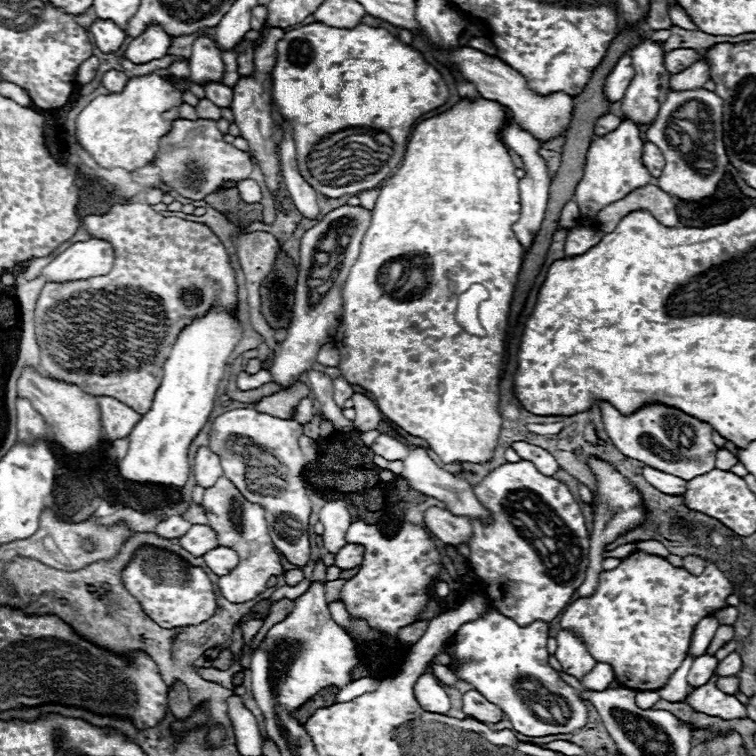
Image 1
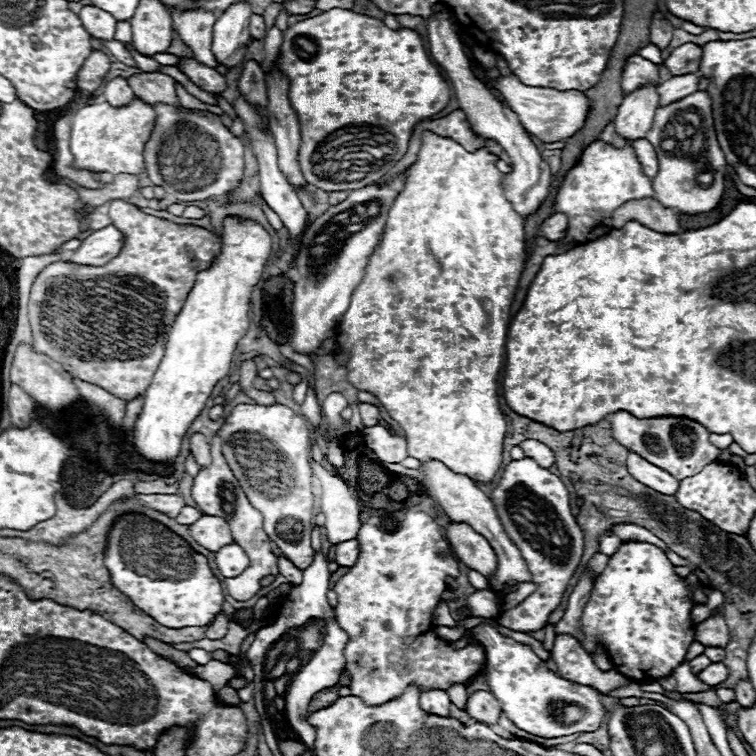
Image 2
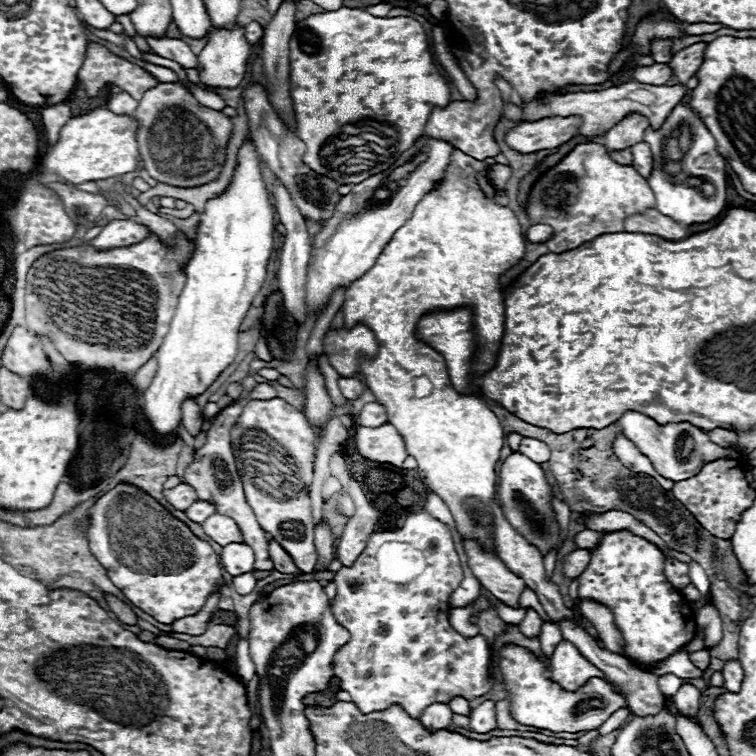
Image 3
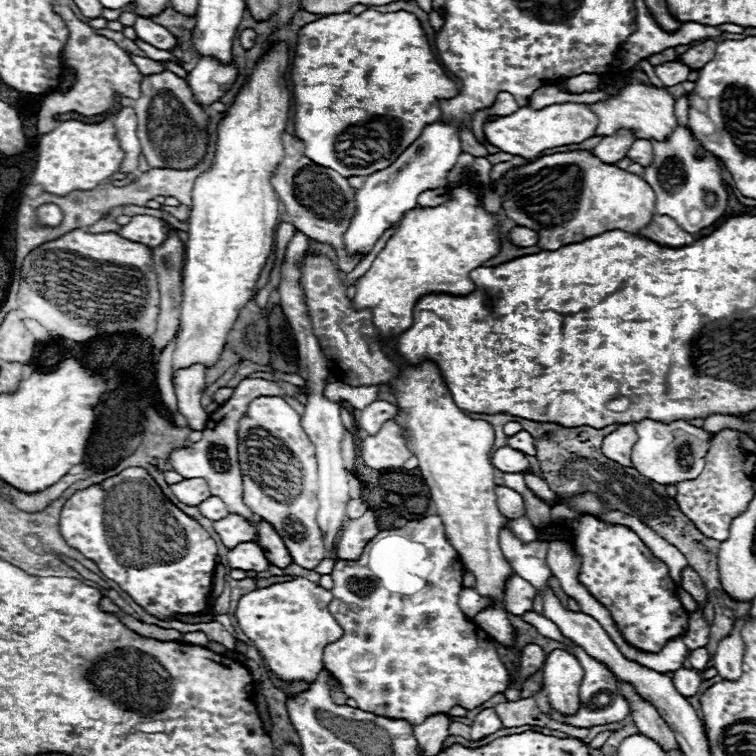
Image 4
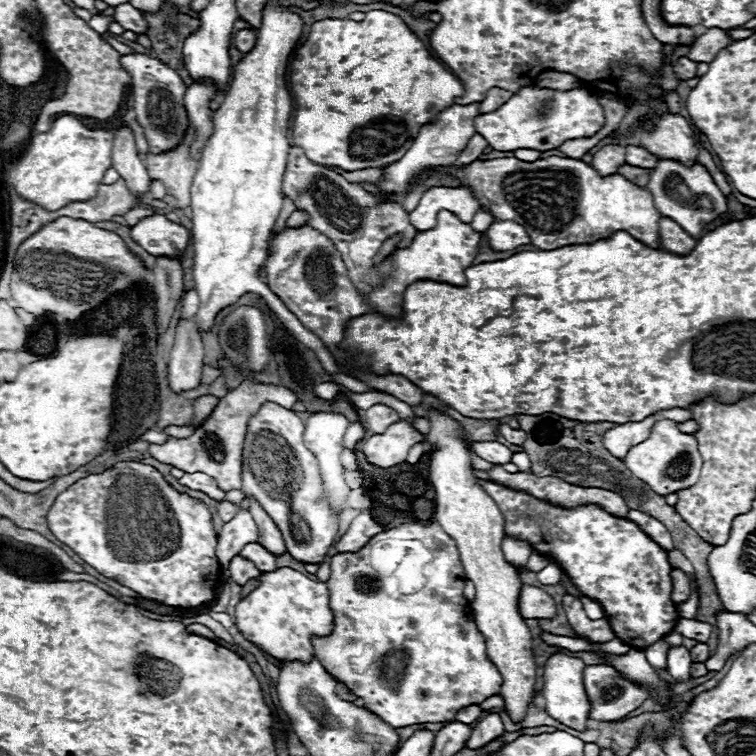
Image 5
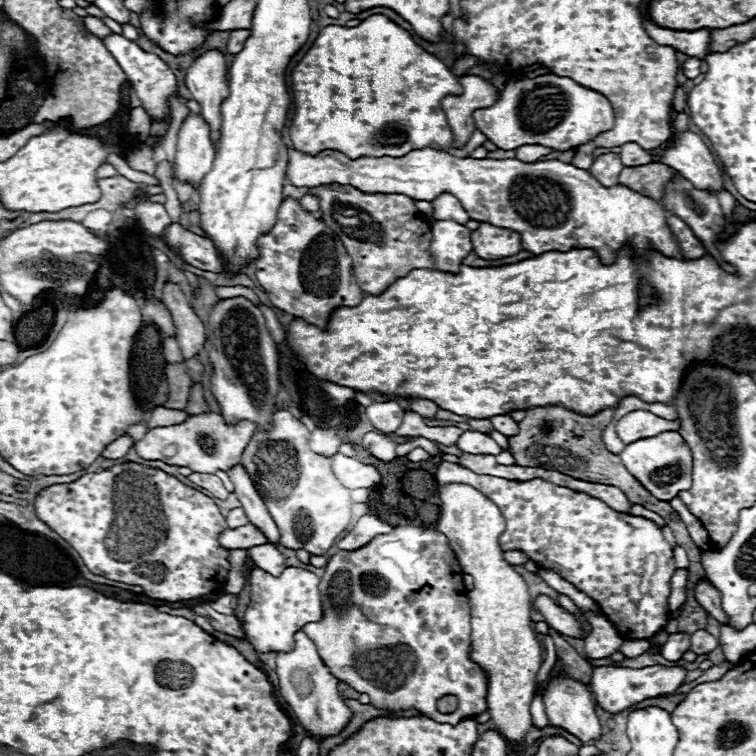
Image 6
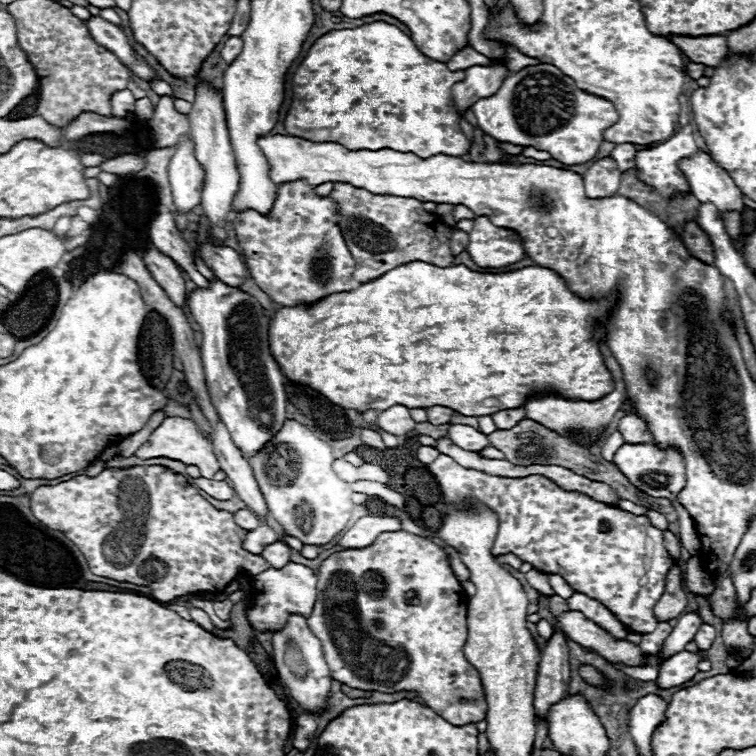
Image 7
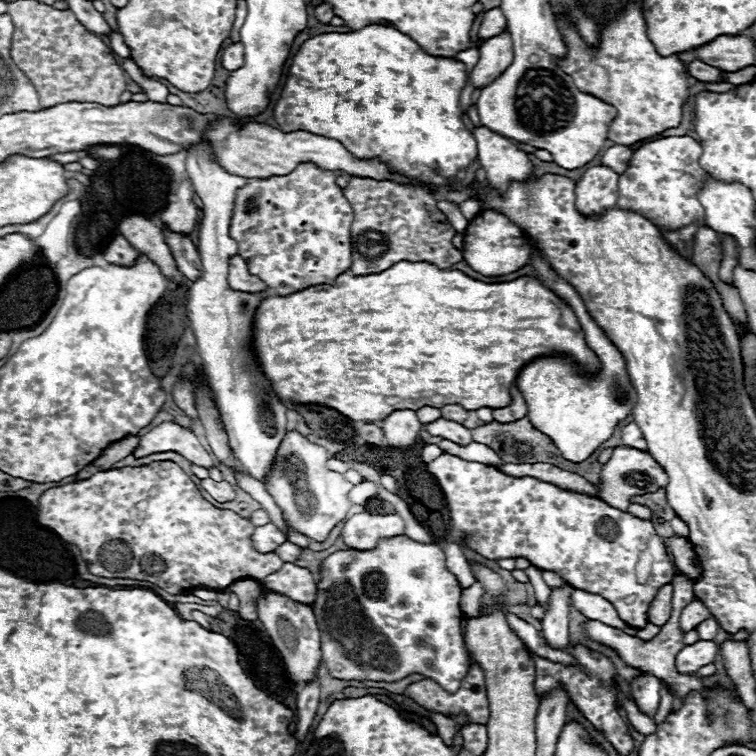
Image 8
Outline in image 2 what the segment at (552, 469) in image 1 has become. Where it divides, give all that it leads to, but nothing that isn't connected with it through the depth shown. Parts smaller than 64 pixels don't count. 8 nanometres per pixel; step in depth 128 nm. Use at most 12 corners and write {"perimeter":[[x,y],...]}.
{"perimeter":[[524,440],[520,448],[538,466],[550,468],[554,452],[538,440]]}

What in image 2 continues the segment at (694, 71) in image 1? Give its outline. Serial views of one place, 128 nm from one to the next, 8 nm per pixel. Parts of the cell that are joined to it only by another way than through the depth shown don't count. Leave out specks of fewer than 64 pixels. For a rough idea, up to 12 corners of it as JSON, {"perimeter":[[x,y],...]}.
{"perimeter":[[700,74],[672,76],[656,90],[660,106],[698,90]]}

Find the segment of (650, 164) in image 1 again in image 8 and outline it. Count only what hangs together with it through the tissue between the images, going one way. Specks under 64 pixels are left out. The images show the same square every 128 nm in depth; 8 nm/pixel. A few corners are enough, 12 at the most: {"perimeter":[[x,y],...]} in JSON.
{"perimeter":[[620,144],[602,154],[602,164],[622,174],[632,158],[630,146]]}

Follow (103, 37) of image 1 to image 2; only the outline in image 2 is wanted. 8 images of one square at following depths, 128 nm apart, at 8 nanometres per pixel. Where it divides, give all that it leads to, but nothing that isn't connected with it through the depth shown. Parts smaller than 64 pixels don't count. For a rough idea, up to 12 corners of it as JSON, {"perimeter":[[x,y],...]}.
{"perimeter":[[96,6],[80,20],[90,36],[114,40],[116,20]]}

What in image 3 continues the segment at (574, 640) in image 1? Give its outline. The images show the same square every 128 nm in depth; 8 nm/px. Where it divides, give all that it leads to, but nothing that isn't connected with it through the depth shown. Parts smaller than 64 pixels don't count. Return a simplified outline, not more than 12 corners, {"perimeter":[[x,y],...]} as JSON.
{"perimeter":[[562,640],[550,660],[550,678],[576,690],[604,676],[572,642]]}

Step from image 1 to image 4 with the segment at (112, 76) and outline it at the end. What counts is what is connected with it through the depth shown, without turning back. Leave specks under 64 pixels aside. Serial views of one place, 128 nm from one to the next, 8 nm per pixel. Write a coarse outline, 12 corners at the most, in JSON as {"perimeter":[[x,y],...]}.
{"perimeter":[[134,108],[114,114],[114,126],[126,158],[120,172],[138,168],[140,142]]}

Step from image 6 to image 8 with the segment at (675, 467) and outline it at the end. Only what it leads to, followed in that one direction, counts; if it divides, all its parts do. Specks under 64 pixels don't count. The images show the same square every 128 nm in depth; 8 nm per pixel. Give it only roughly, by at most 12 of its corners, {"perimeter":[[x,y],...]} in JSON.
{"perimeter":[[614,448],[598,496],[628,510],[630,496],[666,488],[648,452]]}

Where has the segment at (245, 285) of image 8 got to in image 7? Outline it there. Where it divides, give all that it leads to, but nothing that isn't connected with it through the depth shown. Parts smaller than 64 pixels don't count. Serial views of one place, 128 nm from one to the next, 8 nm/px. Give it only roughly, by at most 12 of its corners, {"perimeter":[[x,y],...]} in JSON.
{"perimeter":[[200,246],[206,266],[228,286],[248,276],[242,256],[228,246]]}

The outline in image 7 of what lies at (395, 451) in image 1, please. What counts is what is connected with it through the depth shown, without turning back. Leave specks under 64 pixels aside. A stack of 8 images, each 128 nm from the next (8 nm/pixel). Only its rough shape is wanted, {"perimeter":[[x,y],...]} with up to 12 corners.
{"perimeter":[[362,430],[362,442],[370,448],[386,448],[382,436],[374,430]]}

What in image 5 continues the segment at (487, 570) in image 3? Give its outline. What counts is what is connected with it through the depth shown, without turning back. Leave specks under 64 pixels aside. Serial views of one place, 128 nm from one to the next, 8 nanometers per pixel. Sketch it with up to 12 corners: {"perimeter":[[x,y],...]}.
{"perimeter":[[522,584],[522,618],[552,618],[554,600],[536,586]]}

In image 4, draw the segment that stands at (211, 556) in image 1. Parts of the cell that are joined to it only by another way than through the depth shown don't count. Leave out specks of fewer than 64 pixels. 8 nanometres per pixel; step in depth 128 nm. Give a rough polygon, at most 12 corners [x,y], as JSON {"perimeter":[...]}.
{"perimeter":[[254,542],[228,550],[232,570],[262,572],[270,566],[264,550]]}

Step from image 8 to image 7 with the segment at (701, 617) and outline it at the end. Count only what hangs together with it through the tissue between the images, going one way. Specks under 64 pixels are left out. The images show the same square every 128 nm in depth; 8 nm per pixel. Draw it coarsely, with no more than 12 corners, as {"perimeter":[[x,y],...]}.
{"perimeter":[[680,616],[664,642],[660,658],[682,652],[692,642],[702,618]]}

